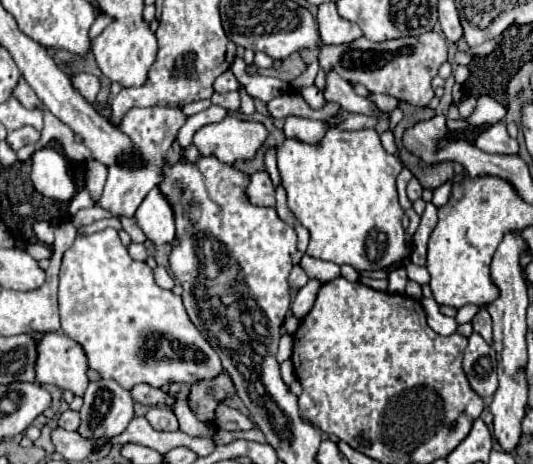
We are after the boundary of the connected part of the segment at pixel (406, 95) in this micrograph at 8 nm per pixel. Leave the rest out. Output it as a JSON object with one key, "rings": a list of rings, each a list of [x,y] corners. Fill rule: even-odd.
{"rings":[[[425,32],[421,36],[371,42],[365,36],[349,44],[323,46],[319,52],[319,66],[323,72],[335,70],[343,80],[359,80],[373,94],[389,94],[413,106],[427,106],[431,102],[431,80],[439,66],[447,60],[447,40],[439,32]]]}

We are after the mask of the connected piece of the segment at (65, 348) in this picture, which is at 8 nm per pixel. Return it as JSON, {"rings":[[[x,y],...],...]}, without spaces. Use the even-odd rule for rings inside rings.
{"rings":[[[61,330],[37,338],[35,380],[39,384],[53,384],[61,390],[71,390],[83,396],[87,388],[87,356],[79,344],[67,338]]]}

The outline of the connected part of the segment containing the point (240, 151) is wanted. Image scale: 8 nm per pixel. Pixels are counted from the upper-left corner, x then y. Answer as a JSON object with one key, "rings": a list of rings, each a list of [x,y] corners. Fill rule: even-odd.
{"rings":[[[227,116],[221,122],[199,128],[193,144],[203,156],[215,156],[225,164],[235,160],[249,160],[263,146],[267,130],[263,124]]]}

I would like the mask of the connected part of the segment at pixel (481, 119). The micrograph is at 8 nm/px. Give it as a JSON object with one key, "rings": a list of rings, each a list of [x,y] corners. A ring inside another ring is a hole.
{"rings":[[[479,96],[473,114],[465,118],[465,122],[473,126],[487,126],[487,124],[497,124],[499,120],[503,120],[505,114],[507,114],[507,108],[501,102],[497,102],[491,96]]]}

